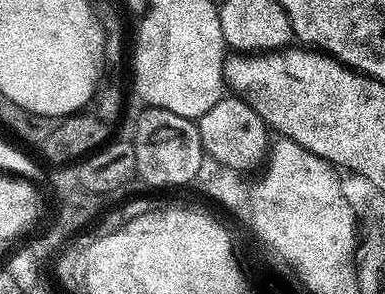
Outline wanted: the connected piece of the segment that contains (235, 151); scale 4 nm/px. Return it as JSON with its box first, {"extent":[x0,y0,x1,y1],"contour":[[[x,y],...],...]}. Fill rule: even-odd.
{"extent":[197,95,269,171],"contour":[[[225,95],[197,119],[197,124],[200,148],[213,159],[212,162],[241,171],[253,169],[264,162],[269,149],[269,127],[263,117],[243,98]]]}

